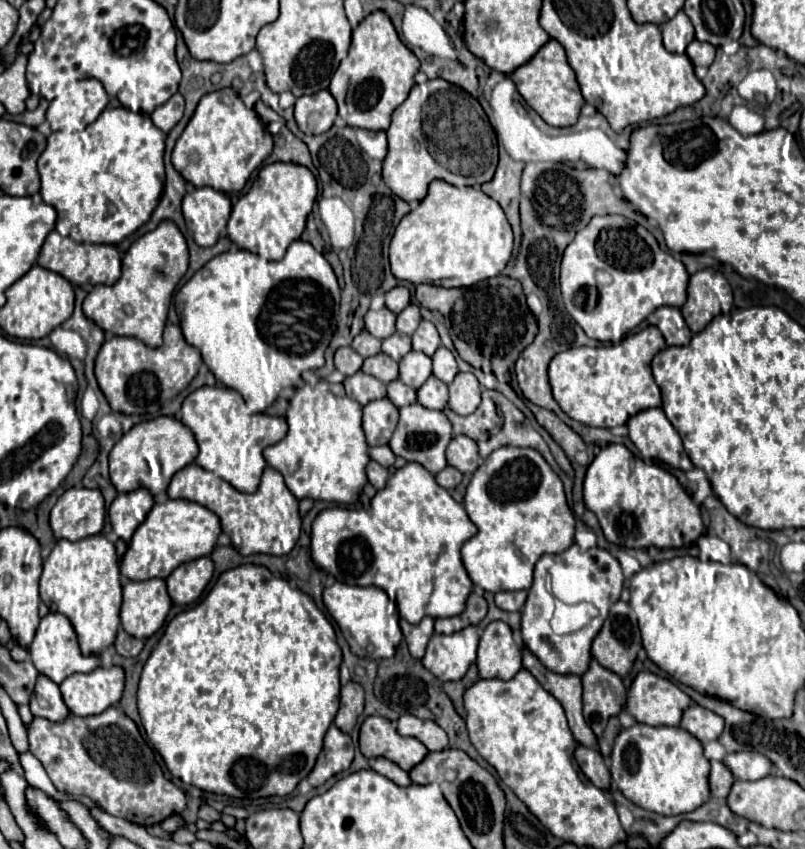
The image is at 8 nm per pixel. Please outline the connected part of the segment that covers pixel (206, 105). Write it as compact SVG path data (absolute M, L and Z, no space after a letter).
M223 88L201 98L193 118L175 144L171 162L175 170L197 188L209 186L219 192L239 192L271 150L273 138L265 122L255 110L247 108L231 88Z

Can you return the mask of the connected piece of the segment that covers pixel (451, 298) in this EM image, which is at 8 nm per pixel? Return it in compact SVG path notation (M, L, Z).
M495 276L485 280L483 290L477 290L477 286L441 288L441 286L421 284L417 286L415 296L423 308L439 310L445 316L445 320L449 322L449 332L457 354L473 368L481 368L481 358L483 358L481 342L483 342L491 348L493 360L505 362L509 366L507 368L509 372L517 360L515 356L525 346L529 346L537 334L537 320L535 316L531 320L531 310L525 304L525 294L521 284L507 276Z

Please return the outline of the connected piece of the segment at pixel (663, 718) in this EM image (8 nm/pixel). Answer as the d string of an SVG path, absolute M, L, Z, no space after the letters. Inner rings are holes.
M641 672L629 688L625 710L631 712L637 722L649 726L679 726L683 712L691 704L693 700L671 680Z

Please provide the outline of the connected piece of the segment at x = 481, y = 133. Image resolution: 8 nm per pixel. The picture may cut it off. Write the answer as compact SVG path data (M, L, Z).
M443 78L413 86L409 98L393 112L387 138L389 152L383 160L383 180L405 202L421 202L433 180L445 180L453 186L475 186L491 180L497 168L497 138L487 114L469 92Z

